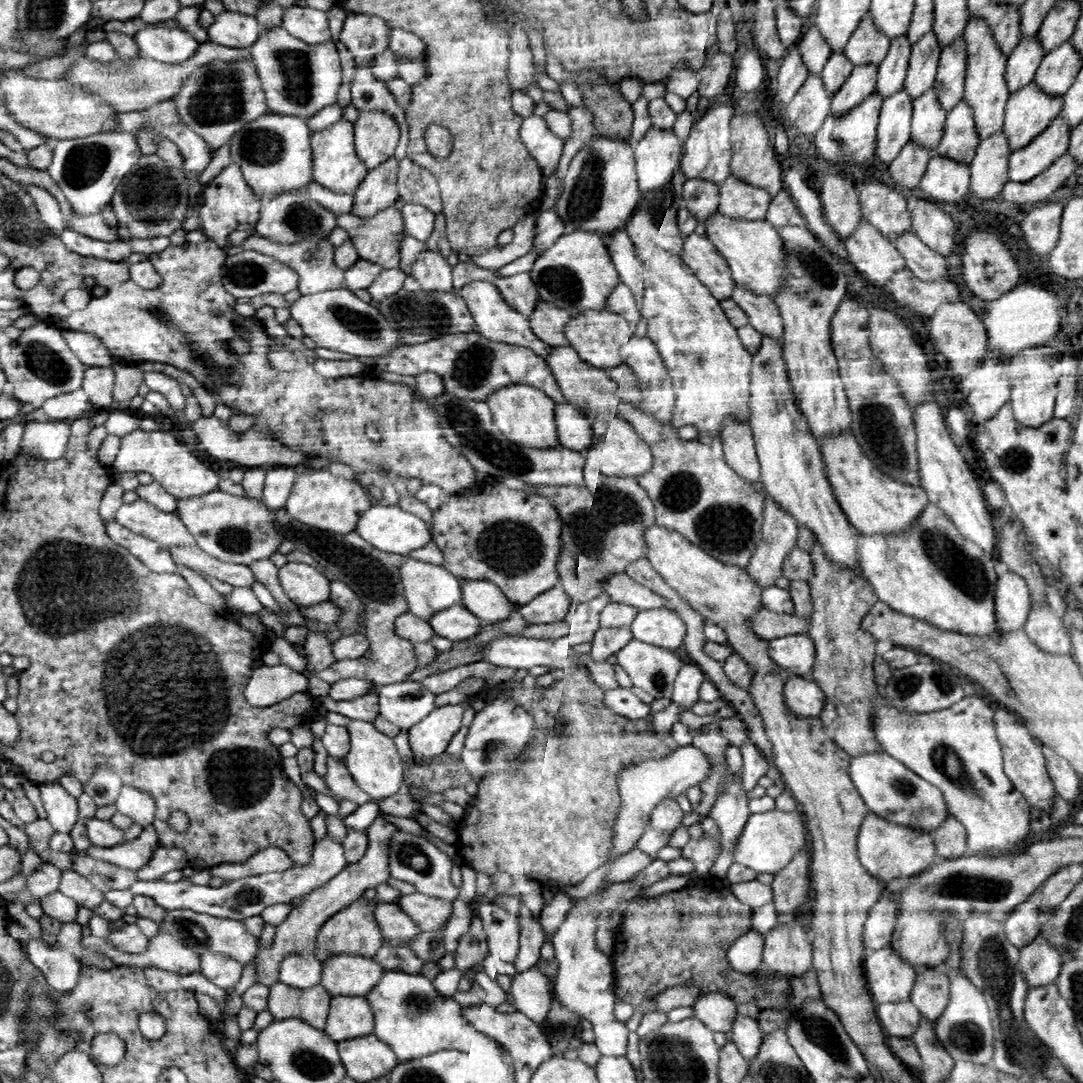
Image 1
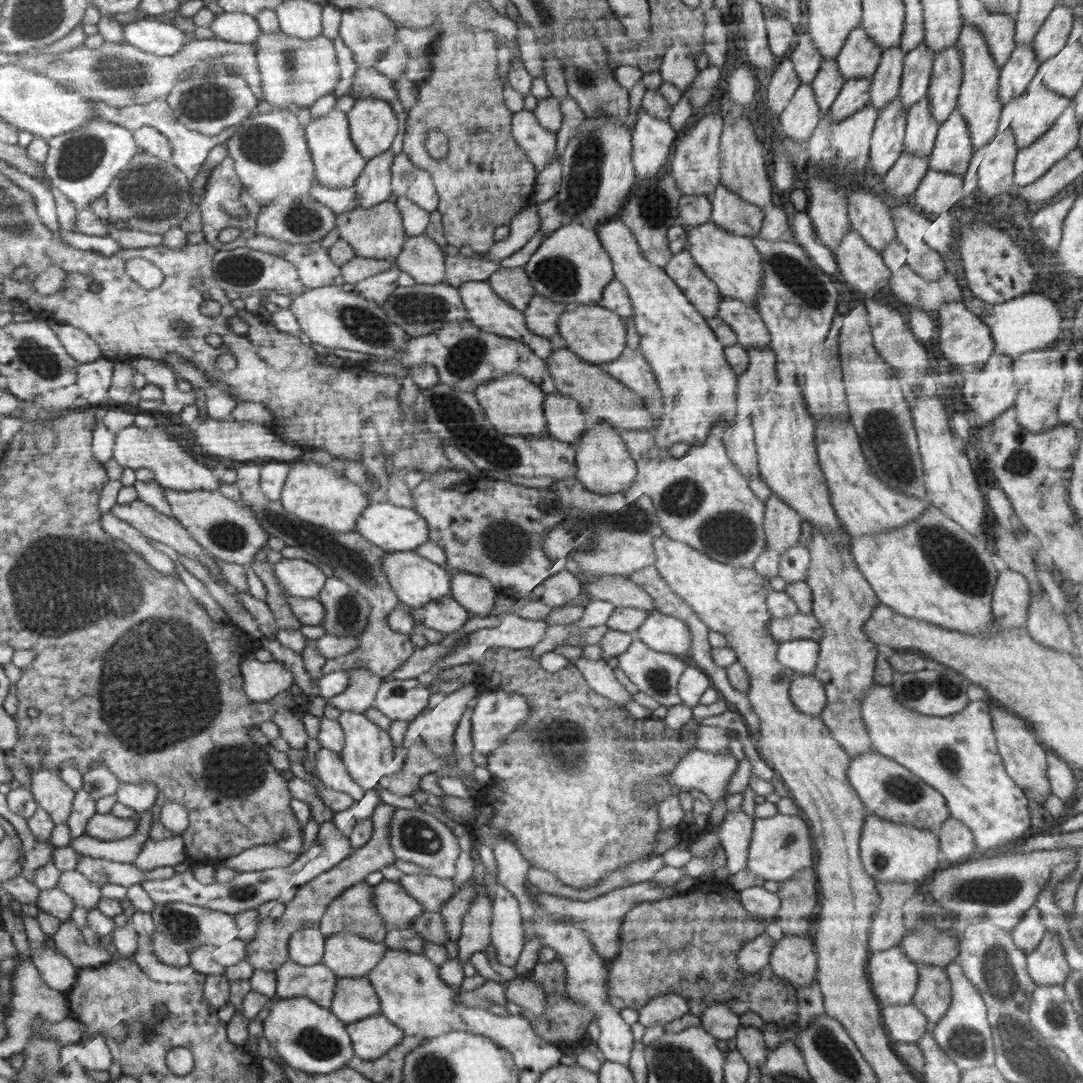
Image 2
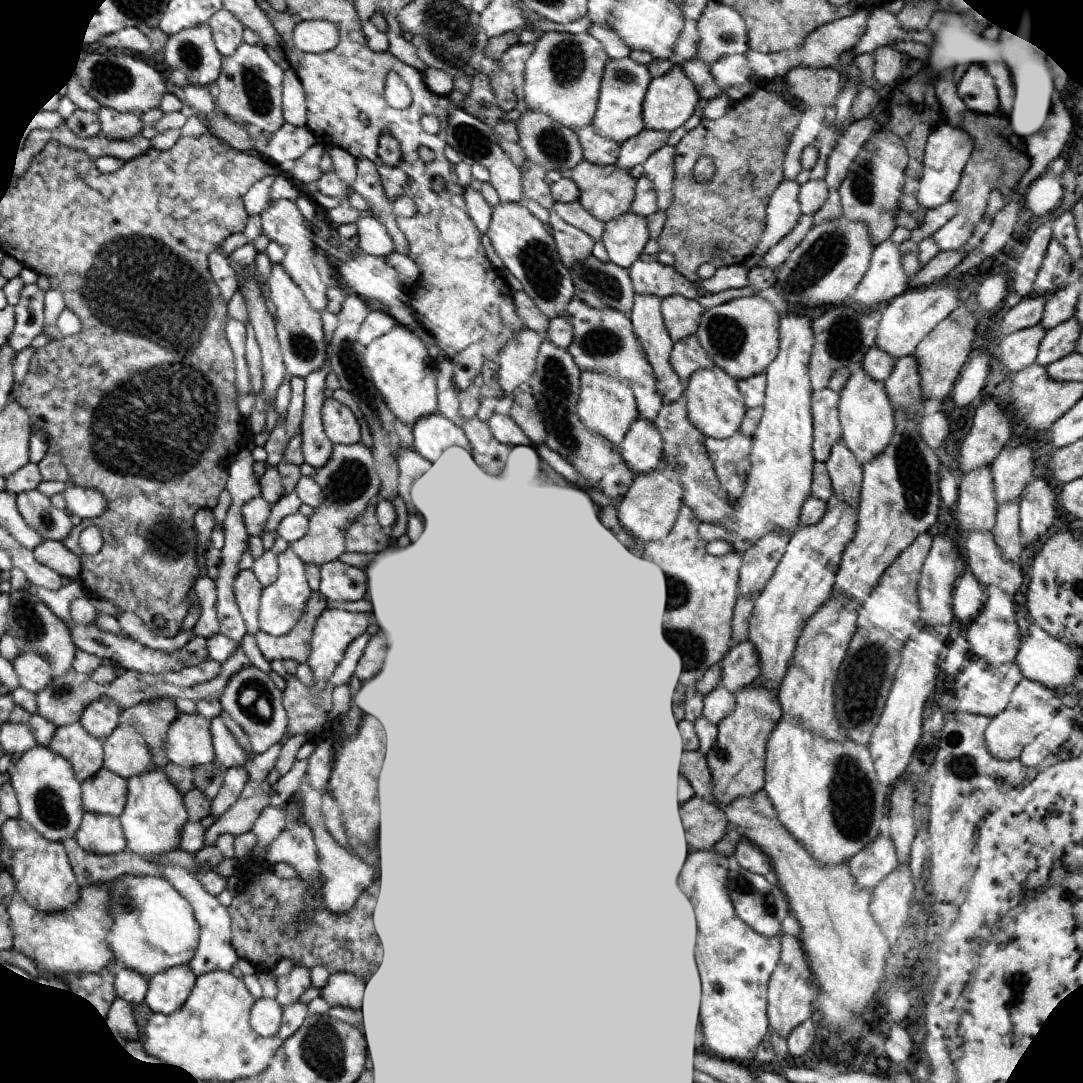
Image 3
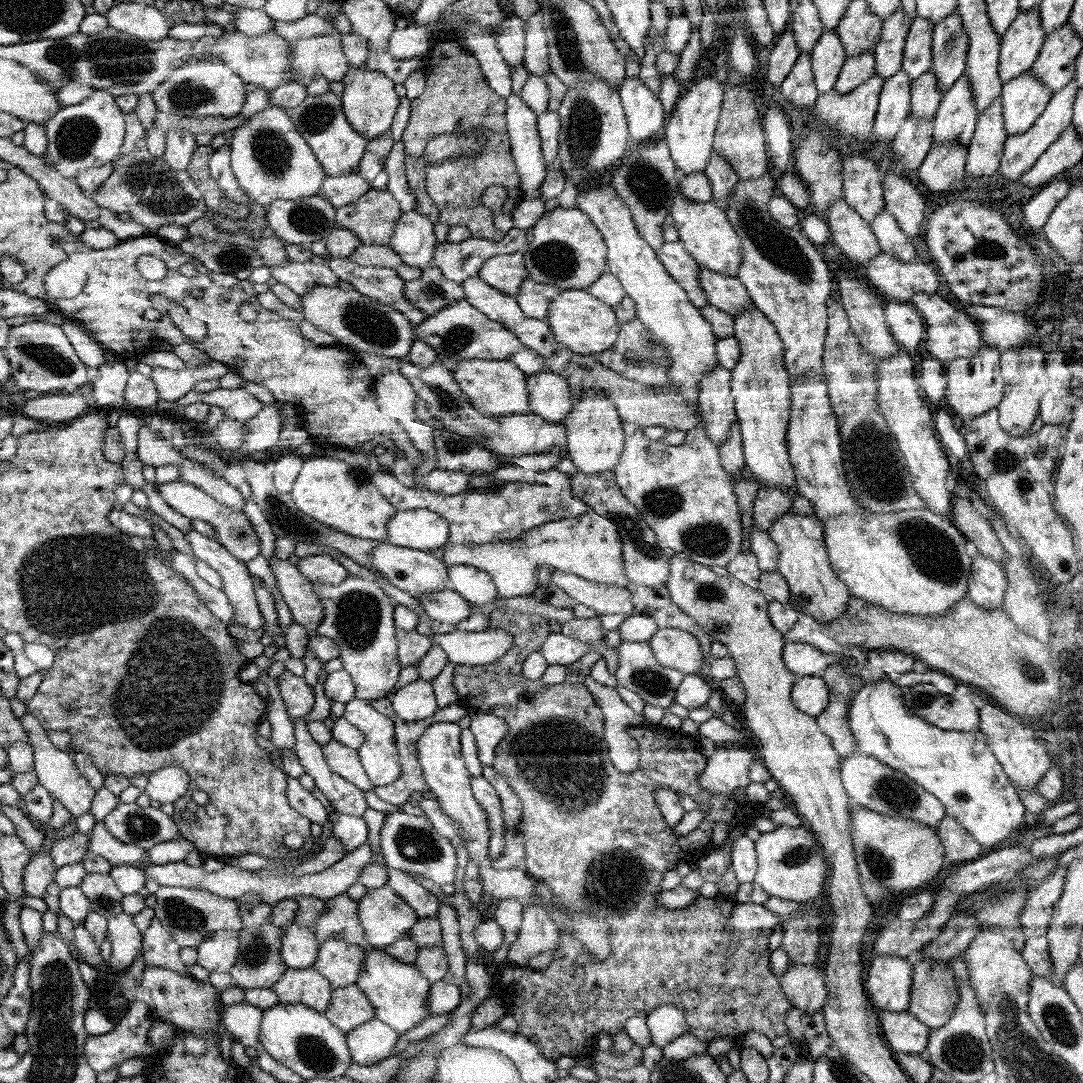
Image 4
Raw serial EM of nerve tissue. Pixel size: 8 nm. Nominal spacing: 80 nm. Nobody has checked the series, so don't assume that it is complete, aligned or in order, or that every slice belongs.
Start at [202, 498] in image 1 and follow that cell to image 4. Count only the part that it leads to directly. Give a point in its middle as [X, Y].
[235, 531]

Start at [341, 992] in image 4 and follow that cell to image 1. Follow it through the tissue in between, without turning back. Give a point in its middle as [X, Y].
[351, 1018]

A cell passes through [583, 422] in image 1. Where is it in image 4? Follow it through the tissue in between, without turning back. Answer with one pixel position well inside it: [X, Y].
[550, 397]

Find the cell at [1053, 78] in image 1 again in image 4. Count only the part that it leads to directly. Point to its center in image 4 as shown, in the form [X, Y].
[1055, 64]

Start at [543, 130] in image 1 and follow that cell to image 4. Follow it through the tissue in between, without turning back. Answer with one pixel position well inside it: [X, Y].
[526, 149]

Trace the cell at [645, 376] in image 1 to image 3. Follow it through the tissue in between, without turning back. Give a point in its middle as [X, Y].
[731, 459]

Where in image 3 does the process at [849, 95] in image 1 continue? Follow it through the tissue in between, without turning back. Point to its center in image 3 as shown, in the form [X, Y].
[1076, 368]

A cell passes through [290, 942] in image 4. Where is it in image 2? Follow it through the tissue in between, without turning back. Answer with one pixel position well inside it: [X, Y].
[307, 946]

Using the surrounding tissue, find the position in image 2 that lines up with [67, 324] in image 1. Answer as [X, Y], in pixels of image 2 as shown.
[63, 319]

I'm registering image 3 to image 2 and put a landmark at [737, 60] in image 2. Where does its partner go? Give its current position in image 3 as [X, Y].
[997, 273]

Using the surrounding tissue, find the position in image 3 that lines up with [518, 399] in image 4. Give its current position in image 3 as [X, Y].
[613, 424]

